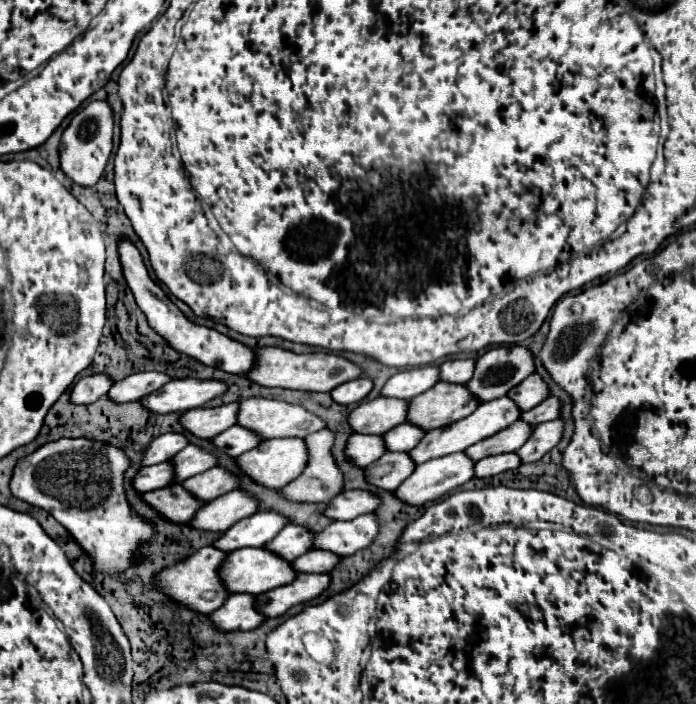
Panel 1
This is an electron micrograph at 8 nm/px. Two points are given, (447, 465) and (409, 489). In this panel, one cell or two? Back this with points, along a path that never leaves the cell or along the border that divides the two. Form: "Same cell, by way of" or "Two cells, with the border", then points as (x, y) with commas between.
Same cell, by way of (424, 474)

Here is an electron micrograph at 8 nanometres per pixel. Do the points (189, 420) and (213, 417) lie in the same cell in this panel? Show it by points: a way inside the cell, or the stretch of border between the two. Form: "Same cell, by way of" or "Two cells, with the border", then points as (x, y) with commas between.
Same cell, by way of (202, 423)

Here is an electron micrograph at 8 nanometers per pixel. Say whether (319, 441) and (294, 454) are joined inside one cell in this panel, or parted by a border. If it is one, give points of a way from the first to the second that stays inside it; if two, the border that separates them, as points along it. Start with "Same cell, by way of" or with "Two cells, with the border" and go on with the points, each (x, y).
Two cells, with the border (278, 489), (295, 480), (304, 471), (304, 468), (307, 467), (308, 449), (304, 439)

